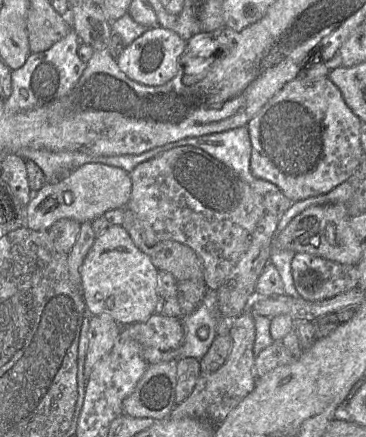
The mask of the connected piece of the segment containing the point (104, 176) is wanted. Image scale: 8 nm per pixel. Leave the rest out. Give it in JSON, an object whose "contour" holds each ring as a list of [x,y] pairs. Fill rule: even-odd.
{"contour":[[[87,163],[55,181],[48,181],[33,194],[26,206],[26,227],[48,231],[60,219],[73,219],[81,224],[92,222],[109,210],[124,209],[131,188],[131,176],[125,170],[102,163]]]}

